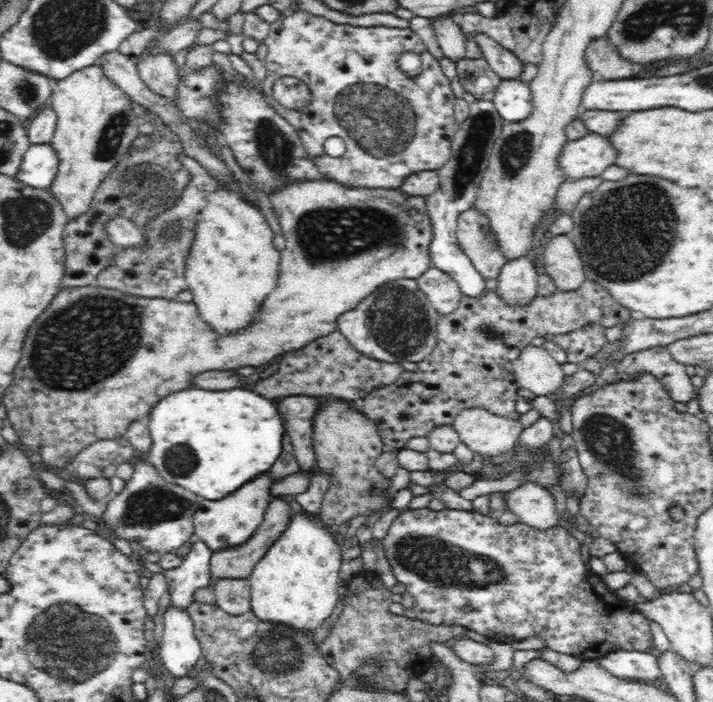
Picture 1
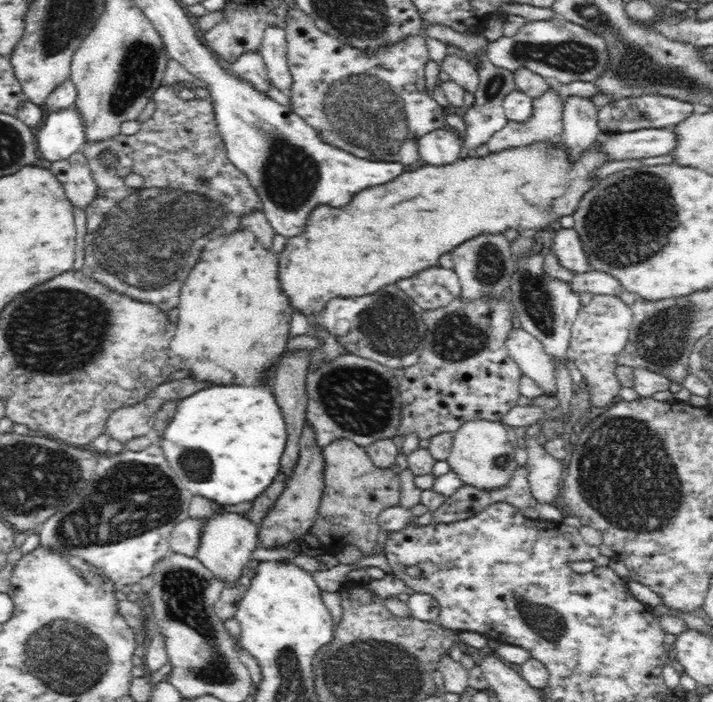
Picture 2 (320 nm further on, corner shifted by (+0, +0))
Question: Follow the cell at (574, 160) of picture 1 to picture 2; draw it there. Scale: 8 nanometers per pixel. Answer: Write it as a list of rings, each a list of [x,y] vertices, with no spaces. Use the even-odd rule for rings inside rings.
[[[642,128],[634,132],[622,132],[608,135],[605,139],[600,139],[600,149],[608,155],[608,160],[619,161],[626,159],[652,158],[652,156],[662,156],[674,150],[674,132],[671,128]]]

